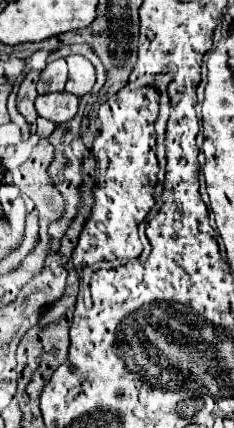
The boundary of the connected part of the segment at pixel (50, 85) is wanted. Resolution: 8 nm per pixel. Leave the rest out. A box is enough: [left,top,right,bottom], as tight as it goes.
[38,60,68,94]

